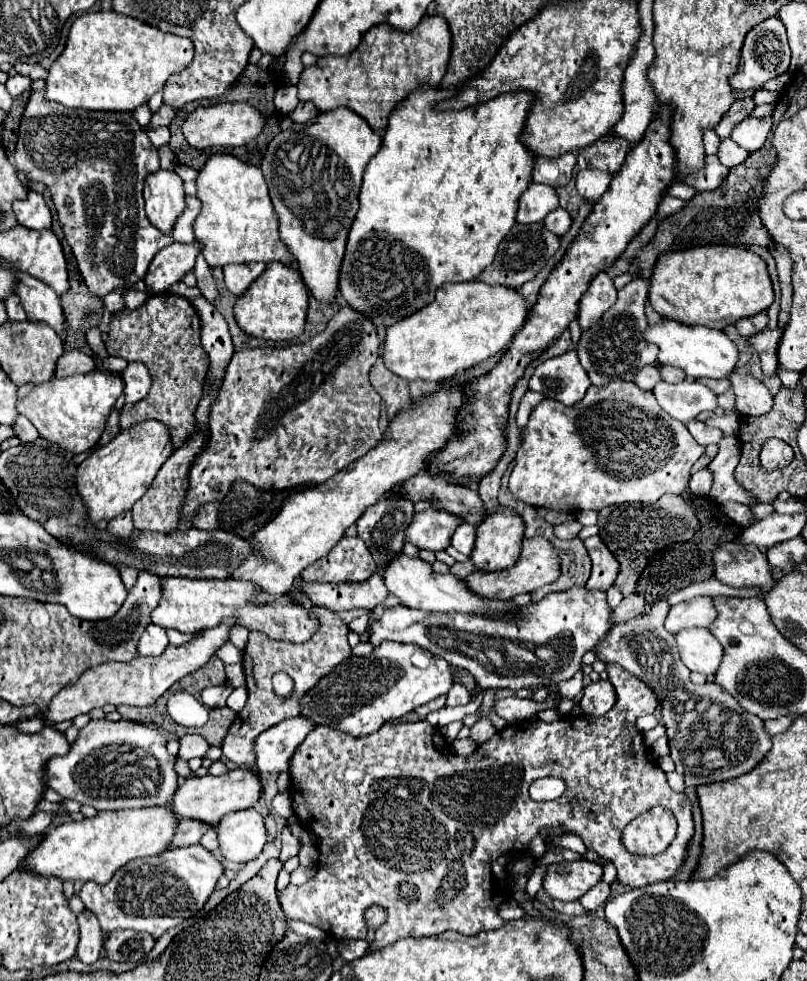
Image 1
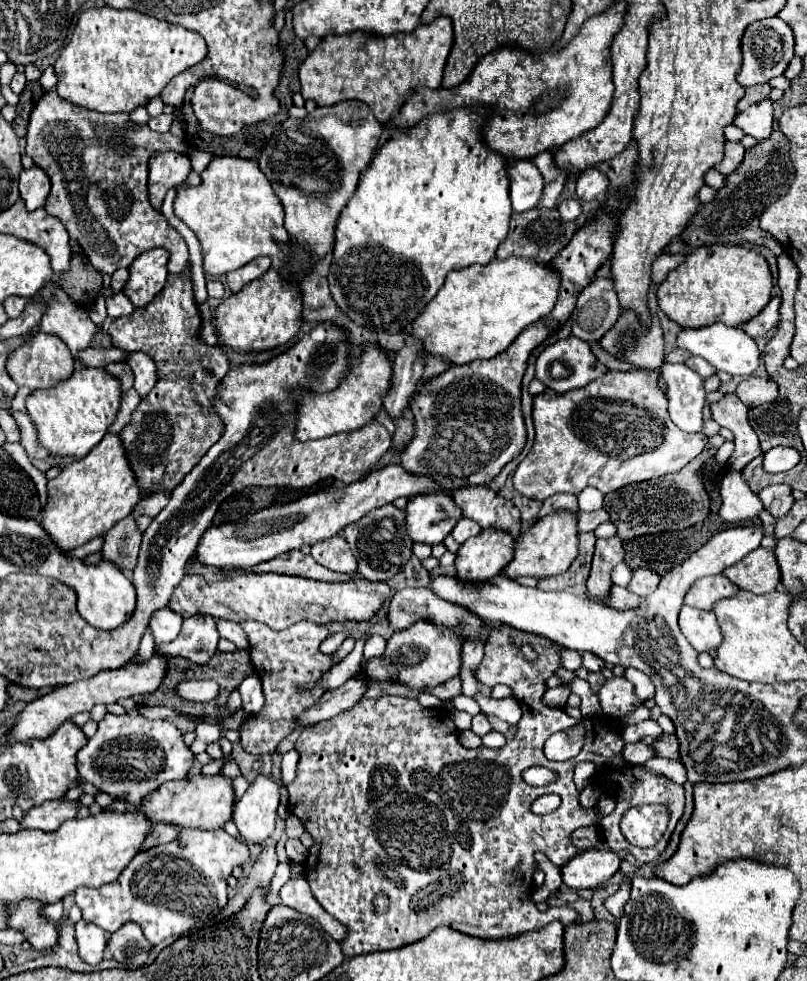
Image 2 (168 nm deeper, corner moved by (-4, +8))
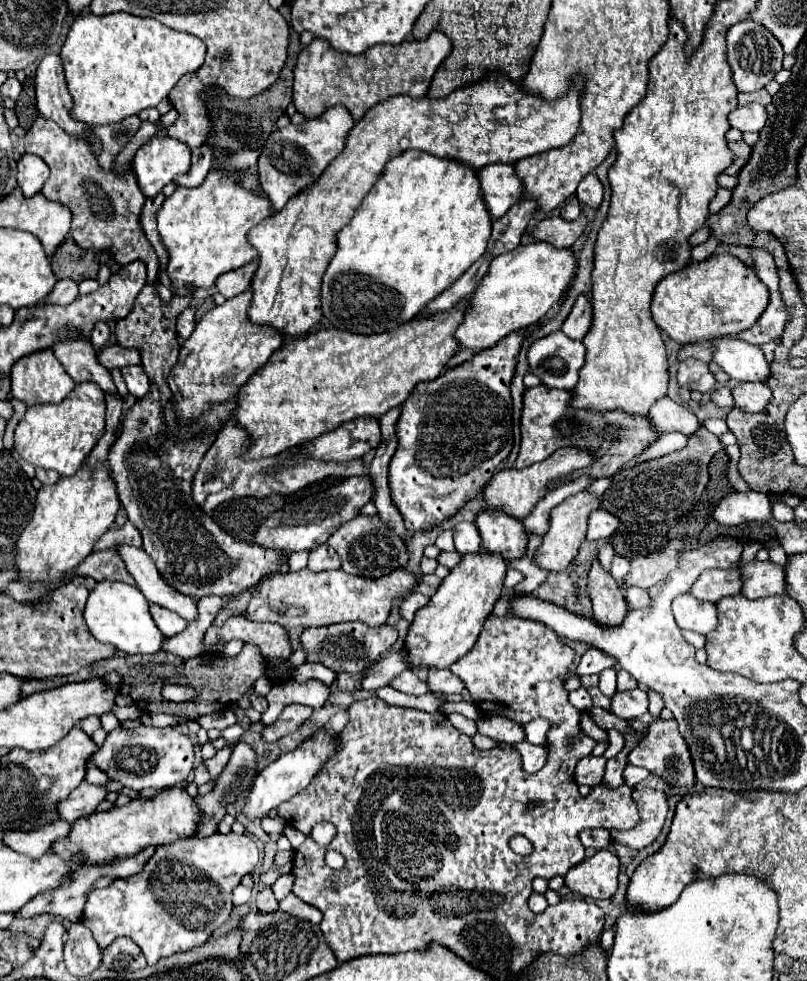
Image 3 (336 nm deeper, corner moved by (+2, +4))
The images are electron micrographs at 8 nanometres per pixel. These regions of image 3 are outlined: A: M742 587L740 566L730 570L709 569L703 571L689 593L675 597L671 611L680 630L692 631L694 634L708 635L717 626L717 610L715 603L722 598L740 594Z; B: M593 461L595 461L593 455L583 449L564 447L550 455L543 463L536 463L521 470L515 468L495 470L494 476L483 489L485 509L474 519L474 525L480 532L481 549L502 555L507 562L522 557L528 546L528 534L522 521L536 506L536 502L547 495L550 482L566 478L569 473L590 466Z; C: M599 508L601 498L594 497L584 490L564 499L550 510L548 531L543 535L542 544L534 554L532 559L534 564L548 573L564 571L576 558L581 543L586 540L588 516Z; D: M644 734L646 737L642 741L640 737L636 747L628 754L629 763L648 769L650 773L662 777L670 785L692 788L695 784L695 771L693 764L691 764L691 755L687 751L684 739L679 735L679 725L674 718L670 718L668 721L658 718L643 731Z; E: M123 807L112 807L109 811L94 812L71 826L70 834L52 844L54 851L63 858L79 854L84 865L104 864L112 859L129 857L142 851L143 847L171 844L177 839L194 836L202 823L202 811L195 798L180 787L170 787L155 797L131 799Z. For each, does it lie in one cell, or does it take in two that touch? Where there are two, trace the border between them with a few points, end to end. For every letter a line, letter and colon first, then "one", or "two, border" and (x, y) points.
A: two, border (690, 592), (701, 602), (714, 603)
B: two, border (484, 509), (499, 508), (521, 521)
C: one
D: one
E: one

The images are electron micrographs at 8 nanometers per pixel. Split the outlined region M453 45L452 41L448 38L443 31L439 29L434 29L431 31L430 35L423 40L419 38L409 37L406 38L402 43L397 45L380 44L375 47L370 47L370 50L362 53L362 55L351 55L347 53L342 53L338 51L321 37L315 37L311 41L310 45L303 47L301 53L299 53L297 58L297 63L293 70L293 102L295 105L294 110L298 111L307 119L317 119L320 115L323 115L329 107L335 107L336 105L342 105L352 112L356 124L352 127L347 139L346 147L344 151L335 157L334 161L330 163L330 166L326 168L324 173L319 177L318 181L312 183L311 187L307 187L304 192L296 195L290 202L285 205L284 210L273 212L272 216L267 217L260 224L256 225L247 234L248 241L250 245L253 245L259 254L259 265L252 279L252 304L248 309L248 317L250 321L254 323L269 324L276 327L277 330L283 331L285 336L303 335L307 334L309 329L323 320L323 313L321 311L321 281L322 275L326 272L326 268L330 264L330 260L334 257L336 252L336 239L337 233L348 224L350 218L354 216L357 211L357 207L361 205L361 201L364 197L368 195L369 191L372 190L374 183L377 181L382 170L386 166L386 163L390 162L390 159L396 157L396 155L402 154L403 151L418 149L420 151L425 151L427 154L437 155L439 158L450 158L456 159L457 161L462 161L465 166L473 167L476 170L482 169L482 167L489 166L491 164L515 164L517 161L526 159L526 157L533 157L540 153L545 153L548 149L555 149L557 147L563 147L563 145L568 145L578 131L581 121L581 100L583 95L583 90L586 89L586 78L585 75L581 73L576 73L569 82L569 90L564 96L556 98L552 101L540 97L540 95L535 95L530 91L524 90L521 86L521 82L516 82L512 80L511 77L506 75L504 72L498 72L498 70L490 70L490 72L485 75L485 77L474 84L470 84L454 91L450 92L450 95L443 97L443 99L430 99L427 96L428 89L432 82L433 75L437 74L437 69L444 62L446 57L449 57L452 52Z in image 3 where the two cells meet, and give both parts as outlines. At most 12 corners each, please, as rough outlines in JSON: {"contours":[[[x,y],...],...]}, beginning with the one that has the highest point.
{"contours":[[[321,37],[293,70],[294,110],[342,105],[357,122],[396,95],[427,97],[452,52],[423,40],[362,55]],[[504,72],[443,99],[396,95],[247,234],[248,317],[323,320],[337,233],[386,163],[476,170],[568,145],[586,78],[552,101]]]}

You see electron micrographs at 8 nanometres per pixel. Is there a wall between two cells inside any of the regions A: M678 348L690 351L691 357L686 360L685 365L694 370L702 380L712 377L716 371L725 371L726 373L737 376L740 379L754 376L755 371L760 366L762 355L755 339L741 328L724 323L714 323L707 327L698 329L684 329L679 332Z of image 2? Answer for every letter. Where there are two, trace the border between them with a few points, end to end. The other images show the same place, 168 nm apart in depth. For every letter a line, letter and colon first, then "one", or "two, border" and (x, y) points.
A: two, border (691, 356), (699, 355), (705, 358), (716, 370)

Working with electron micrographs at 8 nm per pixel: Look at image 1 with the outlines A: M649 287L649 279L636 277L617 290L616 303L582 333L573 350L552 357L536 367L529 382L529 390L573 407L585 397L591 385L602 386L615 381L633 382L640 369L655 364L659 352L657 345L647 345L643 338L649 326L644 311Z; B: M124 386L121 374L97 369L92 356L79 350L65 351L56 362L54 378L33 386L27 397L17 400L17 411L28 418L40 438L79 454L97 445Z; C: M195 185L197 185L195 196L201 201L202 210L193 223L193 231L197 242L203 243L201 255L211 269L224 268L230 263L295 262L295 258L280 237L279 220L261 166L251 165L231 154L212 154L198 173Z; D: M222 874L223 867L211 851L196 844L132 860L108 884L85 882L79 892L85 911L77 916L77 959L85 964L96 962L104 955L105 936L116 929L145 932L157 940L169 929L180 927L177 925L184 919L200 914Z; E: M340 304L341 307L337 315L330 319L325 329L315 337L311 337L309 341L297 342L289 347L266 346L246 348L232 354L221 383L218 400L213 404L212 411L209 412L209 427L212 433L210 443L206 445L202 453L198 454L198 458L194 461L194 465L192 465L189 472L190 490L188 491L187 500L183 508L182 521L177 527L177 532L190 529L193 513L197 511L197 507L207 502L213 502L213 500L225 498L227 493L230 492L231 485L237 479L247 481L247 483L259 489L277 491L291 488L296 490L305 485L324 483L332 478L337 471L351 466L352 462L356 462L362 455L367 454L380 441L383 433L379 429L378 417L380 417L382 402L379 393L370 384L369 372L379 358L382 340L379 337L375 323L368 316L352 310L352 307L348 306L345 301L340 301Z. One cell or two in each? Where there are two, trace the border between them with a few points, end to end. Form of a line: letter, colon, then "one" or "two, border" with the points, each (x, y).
A: two, border (574, 348), (576, 356), (591, 384)
B: two, border (96, 368), (87, 372), (54, 378)
C: one
D: two, border (85, 910), (87, 909), (97, 919), (101, 931), (105, 935)
E: one

